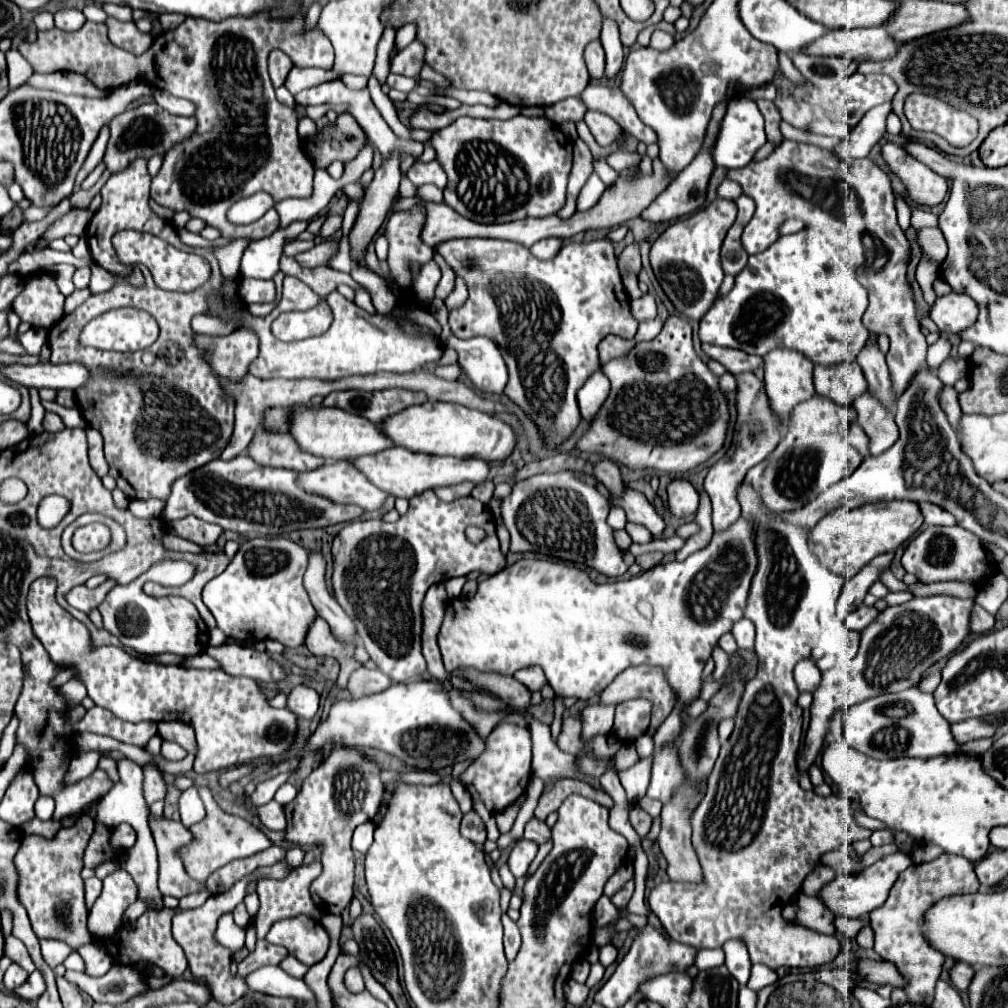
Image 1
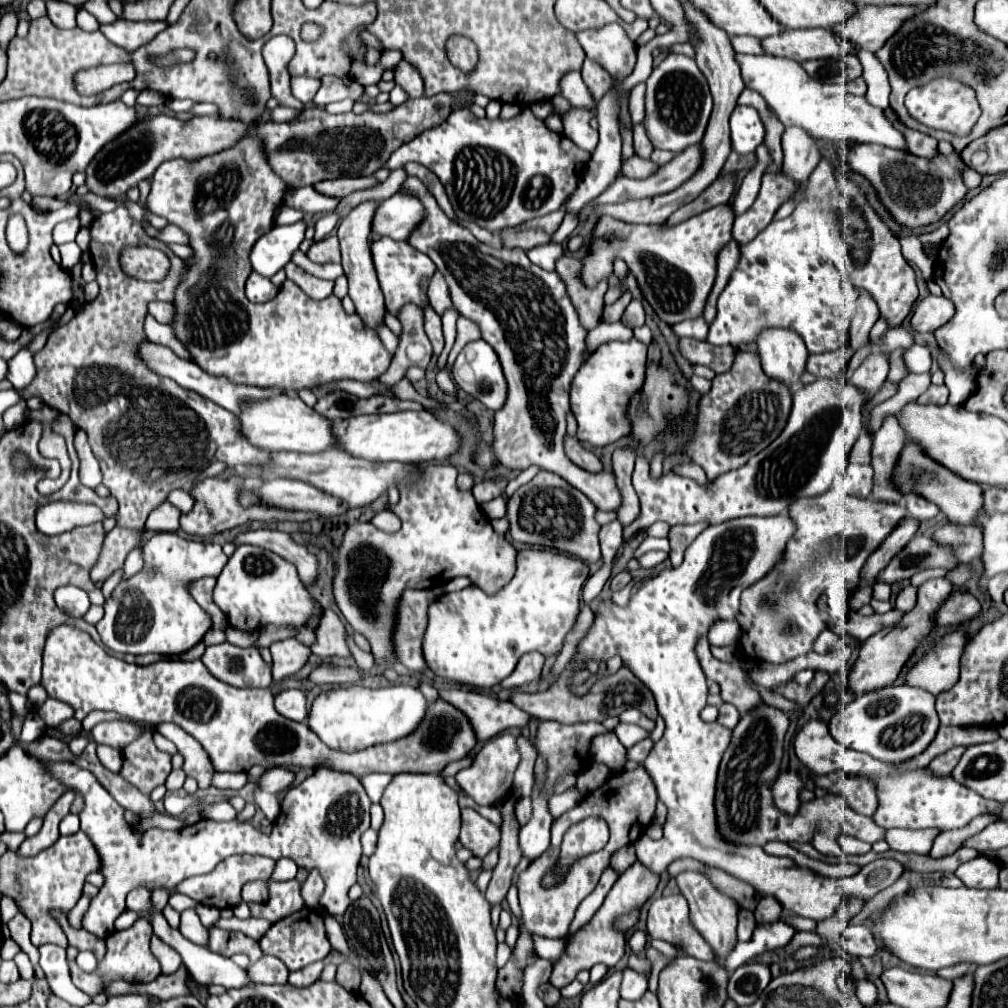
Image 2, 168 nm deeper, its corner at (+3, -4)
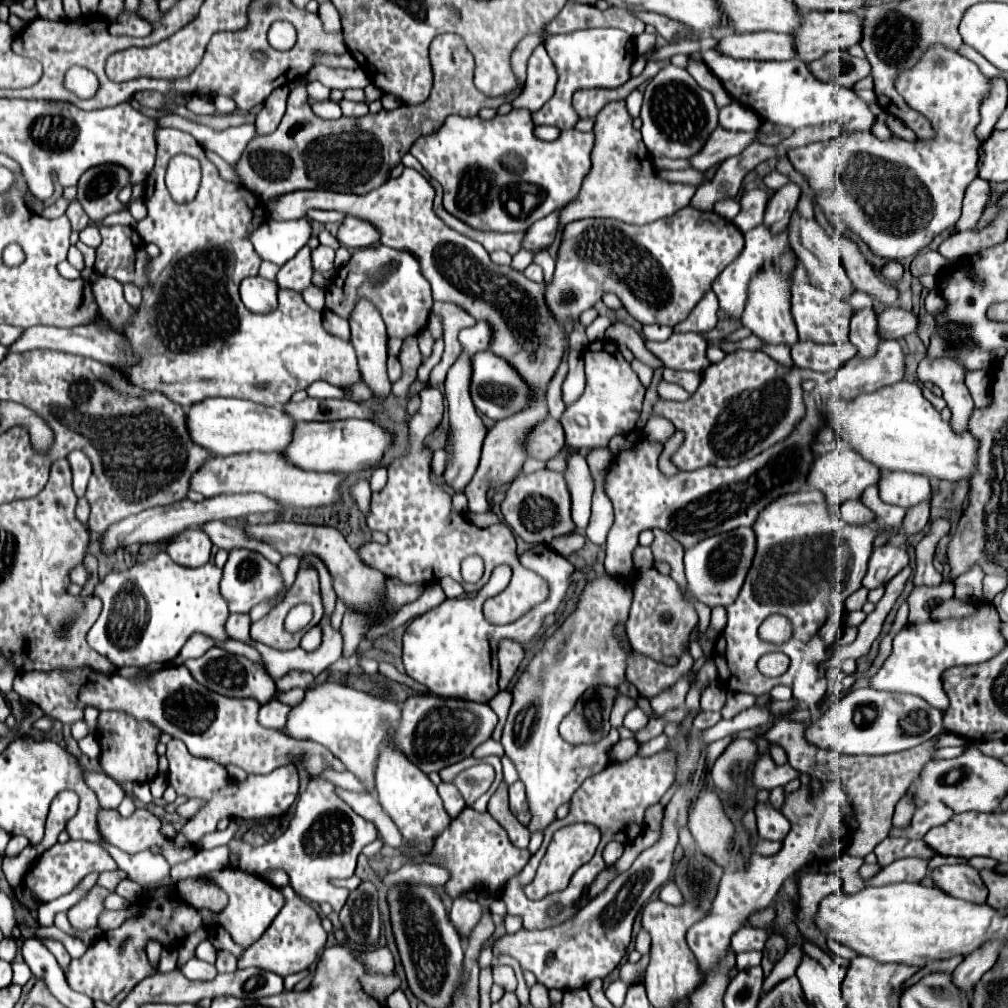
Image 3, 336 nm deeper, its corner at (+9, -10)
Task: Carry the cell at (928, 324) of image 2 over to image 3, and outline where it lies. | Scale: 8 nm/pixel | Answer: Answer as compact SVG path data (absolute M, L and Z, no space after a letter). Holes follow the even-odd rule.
M888 306L882 314L878 314L878 336L884 340L904 338L906 334L914 332L918 326L918 318L914 312Z

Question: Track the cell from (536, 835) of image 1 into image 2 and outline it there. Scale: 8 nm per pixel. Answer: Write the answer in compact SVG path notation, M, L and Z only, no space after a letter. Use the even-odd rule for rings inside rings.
M520 798L516 804L516 818L520 826L524 826L532 818L532 800L530 798Z

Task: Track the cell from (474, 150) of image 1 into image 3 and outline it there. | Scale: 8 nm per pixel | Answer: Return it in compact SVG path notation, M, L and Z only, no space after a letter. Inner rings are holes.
M514 108L492 120L450 116L442 132L418 140L410 150L420 160L424 170L442 184L444 208L468 226L484 232L524 232L536 220L566 206L580 192L582 180L590 170L590 152L594 146L592 134L576 134L562 130L554 142L544 142L534 136L530 112ZM510 184L534 184L542 190L542 198L526 218L514 218L502 204L500 188Z

